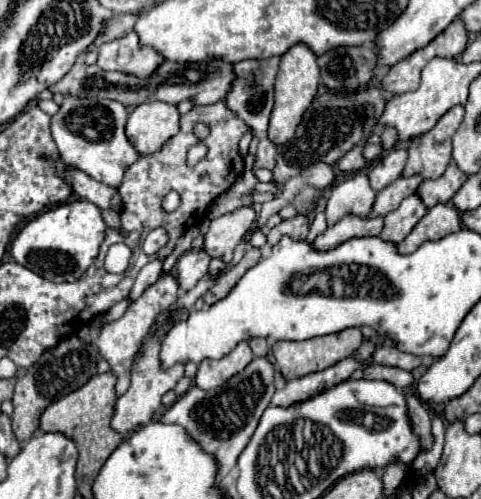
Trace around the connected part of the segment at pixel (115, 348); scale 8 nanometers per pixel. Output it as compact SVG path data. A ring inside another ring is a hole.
M163 274L155 284L151 284L151 286L143 292L143 296L141 296L139 300L135 300L135 302L127 308L127 312L125 312L119 320L115 320L115 322L111 322L111 324L107 324L107 326L101 328L99 338L97 338L95 344L97 344L97 348L99 348L99 354L109 362L111 370L117 374L117 386L115 386L115 388L117 388L117 394L119 394L119 396L129 388L129 372L131 372L133 358L135 358L135 354L139 352L139 344L141 344L143 338L149 334L149 330L151 330L155 318L157 318L161 312L165 312L167 308L171 308L171 306L175 304L175 300L177 300L177 290L179 290L177 280L175 280L171 274Z

